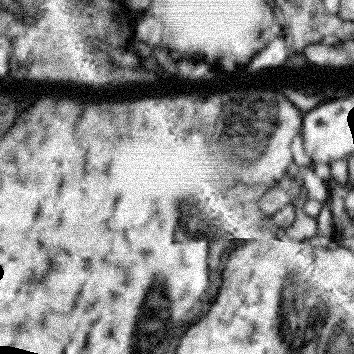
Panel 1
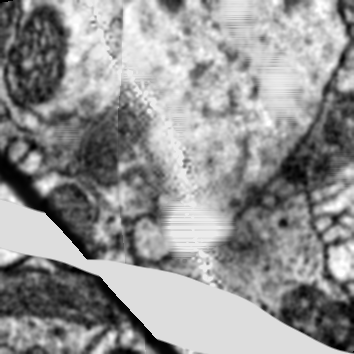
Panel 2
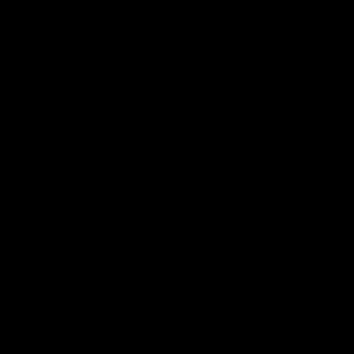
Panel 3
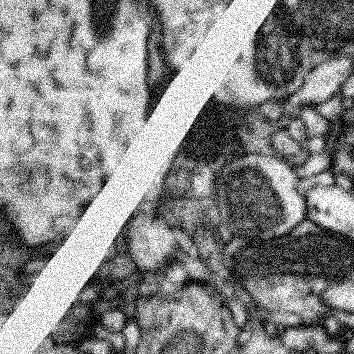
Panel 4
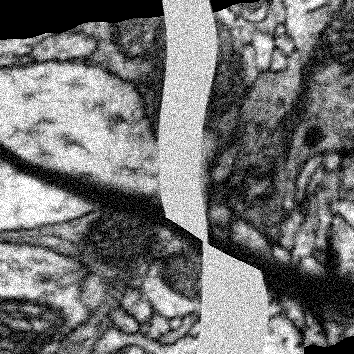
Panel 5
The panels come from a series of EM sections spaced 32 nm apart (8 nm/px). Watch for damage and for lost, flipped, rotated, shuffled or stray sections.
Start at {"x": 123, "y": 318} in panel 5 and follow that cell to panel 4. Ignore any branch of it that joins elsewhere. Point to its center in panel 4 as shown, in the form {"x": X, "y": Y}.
{"x": 295, "y": 128}

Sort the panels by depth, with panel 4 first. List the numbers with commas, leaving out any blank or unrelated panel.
4, 1, 2, 5

